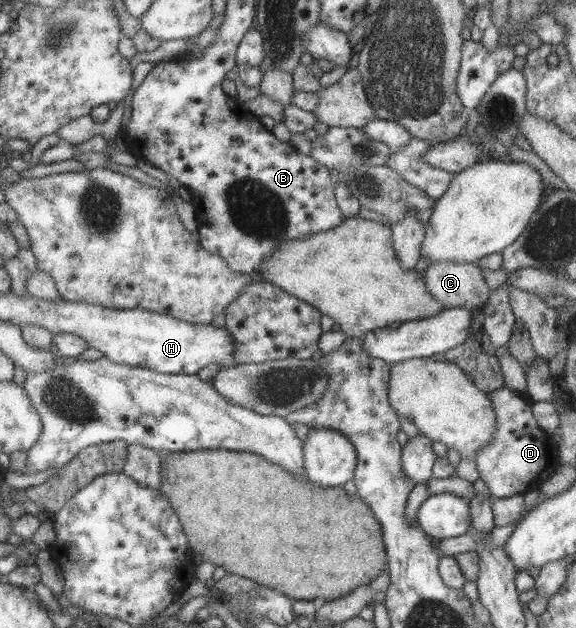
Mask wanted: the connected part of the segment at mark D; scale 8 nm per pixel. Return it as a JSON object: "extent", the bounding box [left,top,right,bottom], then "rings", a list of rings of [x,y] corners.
{"extent":[474,385,560,499],"rings":[[[503,385],[500,389],[489,392],[488,398],[496,418],[495,432],[474,454],[478,479],[485,483],[490,497],[494,499],[537,489],[560,464],[556,453],[557,444],[553,441],[552,434],[538,427],[526,393]]]}

